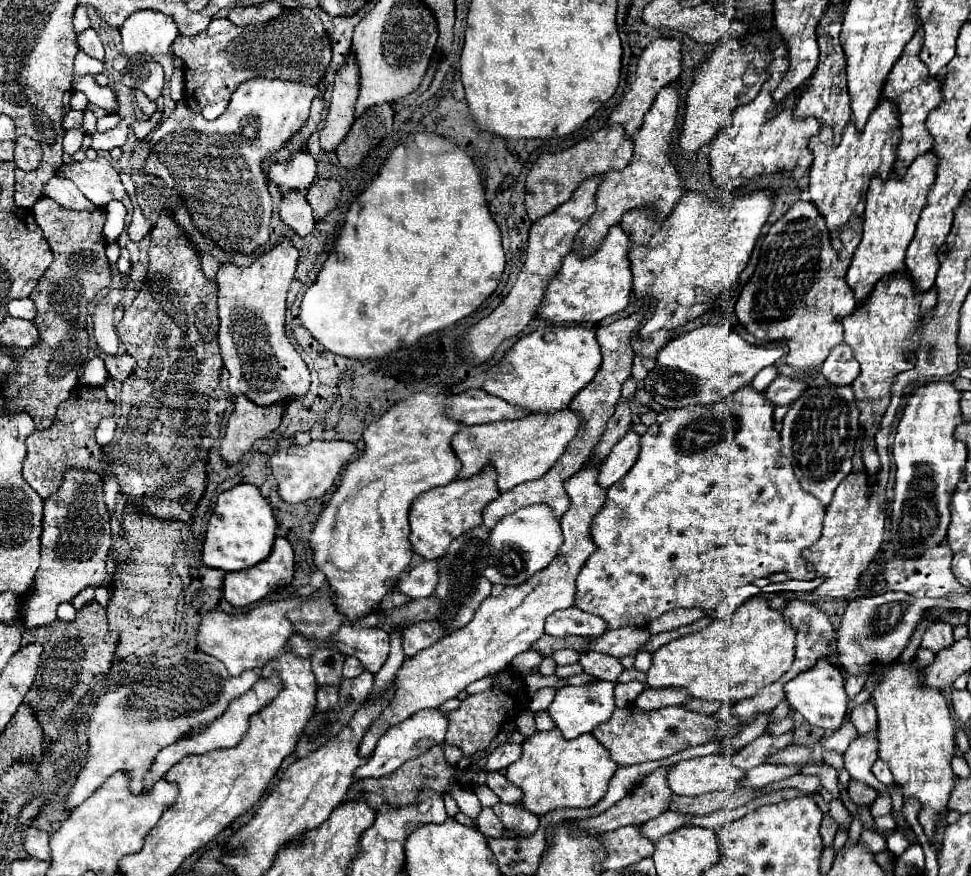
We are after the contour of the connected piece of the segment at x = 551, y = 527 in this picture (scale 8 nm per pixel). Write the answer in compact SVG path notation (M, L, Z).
M533 504L523 510L517 510L511 516L501 518L489 534L489 556L485 558L483 576L491 584L517 586L525 582L535 572L543 570L563 546L563 528L559 518L555 518L553 508L547 504Z

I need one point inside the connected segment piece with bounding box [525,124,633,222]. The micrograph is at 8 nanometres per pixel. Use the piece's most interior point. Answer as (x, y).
(551, 181)

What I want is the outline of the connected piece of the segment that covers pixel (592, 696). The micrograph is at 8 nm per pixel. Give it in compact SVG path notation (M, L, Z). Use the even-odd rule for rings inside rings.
M593 682L585 686L563 686L557 690L555 700L547 708L551 718L555 720L555 726L563 732L565 738L575 738L587 732L593 732L599 724L607 722L615 710L615 682Z

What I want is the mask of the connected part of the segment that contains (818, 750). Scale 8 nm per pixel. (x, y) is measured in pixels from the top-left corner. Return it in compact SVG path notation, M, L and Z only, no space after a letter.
M845 722L839 730L835 730L831 736L819 740L819 742L813 746L813 750L811 750L811 760L809 760L807 764L821 764L821 762L823 762L823 754L829 752L829 750L843 754L843 752L849 748L849 744L851 744L851 740L853 740L855 736L857 736L855 726L853 726L851 722Z

